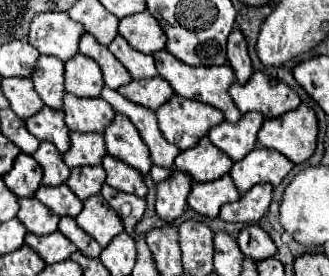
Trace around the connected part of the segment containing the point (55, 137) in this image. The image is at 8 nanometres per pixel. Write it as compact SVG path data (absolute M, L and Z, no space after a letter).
M43 107L29 119L25 119L27 131L35 135L39 141L49 141L57 147L59 153L65 153L69 149L69 129L63 119L63 111Z

